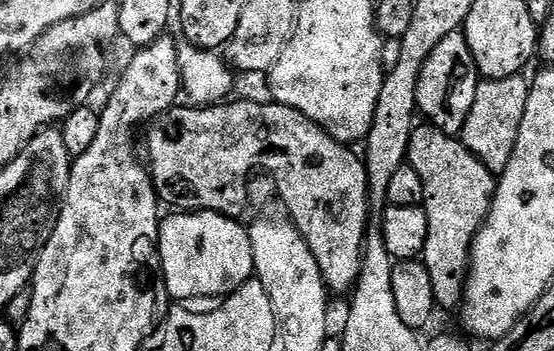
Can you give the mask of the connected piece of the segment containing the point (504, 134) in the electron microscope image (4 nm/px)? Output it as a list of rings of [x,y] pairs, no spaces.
[[[523,75],[510,78],[498,78],[497,80],[481,79],[478,86],[478,94],[474,94],[474,106],[470,106],[470,118],[466,118],[466,126],[459,134],[459,139],[490,170],[493,174],[499,174],[506,170],[510,163],[510,154],[514,154],[514,142],[518,142],[518,130],[522,127],[522,114],[526,114],[526,98],[528,97],[529,81]]]

